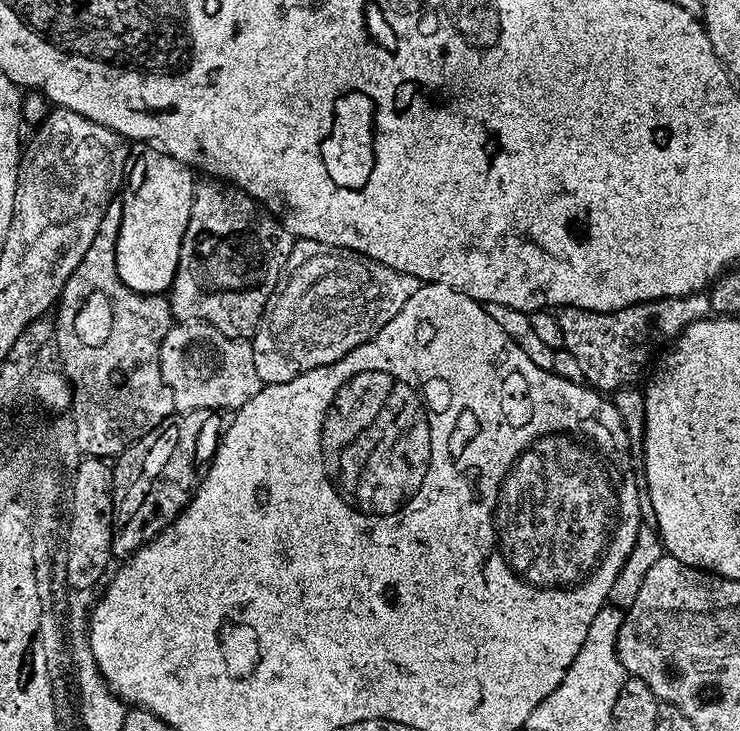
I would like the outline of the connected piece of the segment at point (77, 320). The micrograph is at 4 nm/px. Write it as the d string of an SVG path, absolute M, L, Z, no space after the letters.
M109 210L82 262L70 274L55 305L55 347L72 389L70 415L76 423L76 446L85 457L116 458L136 439L167 421L177 411L174 394L162 378L160 347L172 328L172 307L160 294L135 292L118 278L116 239L120 233L119 211Z

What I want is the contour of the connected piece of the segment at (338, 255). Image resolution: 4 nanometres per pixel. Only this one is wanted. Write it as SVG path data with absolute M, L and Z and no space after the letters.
M297 239L266 302L256 334L250 340L254 350L254 370L258 370L261 385L290 382L290 378L298 378L298 374L338 362L350 350L373 340L378 330L402 310L417 287L418 282L413 276L396 272L368 256L317 240Z

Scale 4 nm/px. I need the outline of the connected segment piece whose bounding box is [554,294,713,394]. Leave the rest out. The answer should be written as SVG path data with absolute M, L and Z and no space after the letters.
M693 294L668 296L664 300L647 300L613 312L595 312L566 304L557 307L554 315L562 330L563 349L574 354L584 375L583 383L601 393L610 394L636 382L643 374L644 367L653 363L657 355L656 347L663 340L671 341L695 320L705 320L713 315L713 310L707 295Z

